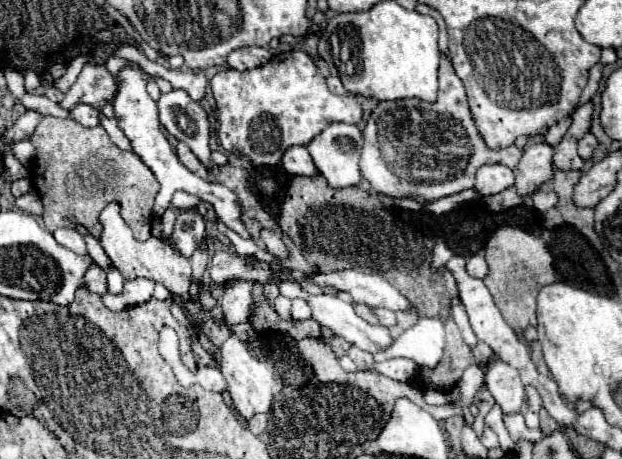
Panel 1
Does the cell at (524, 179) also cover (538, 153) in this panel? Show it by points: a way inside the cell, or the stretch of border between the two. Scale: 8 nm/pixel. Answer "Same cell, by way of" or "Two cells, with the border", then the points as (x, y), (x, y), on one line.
Same cell, by way of (529, 164)

